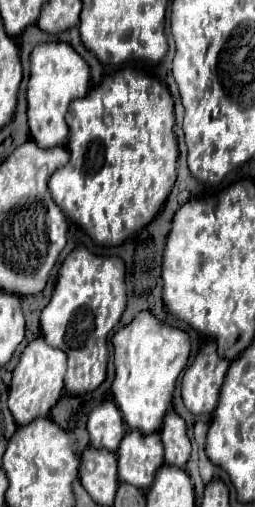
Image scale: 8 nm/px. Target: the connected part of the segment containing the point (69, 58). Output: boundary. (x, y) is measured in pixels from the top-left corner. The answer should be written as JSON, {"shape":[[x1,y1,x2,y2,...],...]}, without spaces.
{"shape":[[40,43,30,53,30,61,32,61,32,77,30,77,30,83,28,83,28,125,30,125,30,135,42,147,64,145,66,139,68,139,68,123,66,123,68,105,70,105,72,99,86,95,86,91,90,87,90,67,82,59,82,55,72,49,70,43]]}

